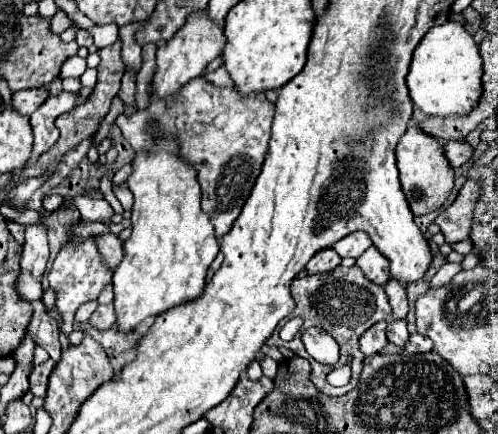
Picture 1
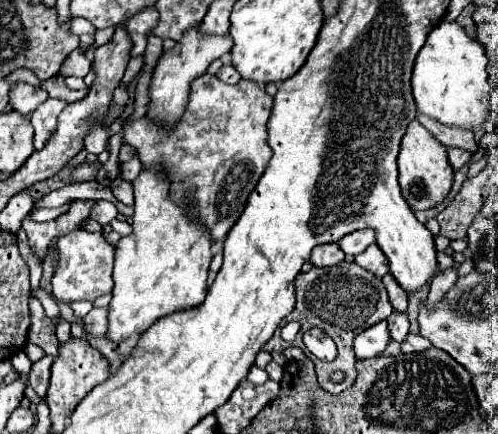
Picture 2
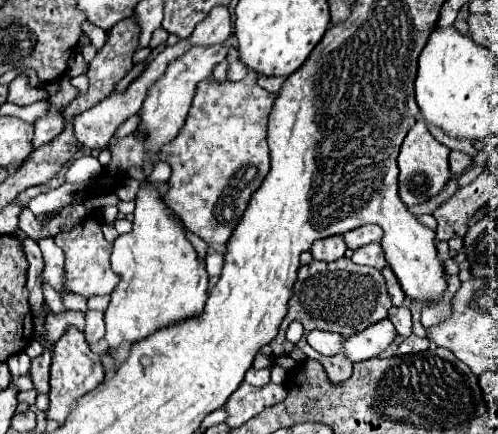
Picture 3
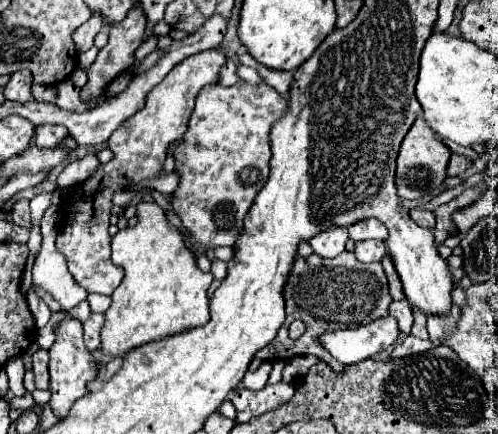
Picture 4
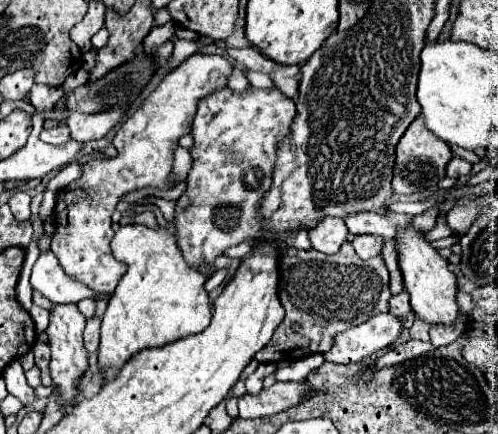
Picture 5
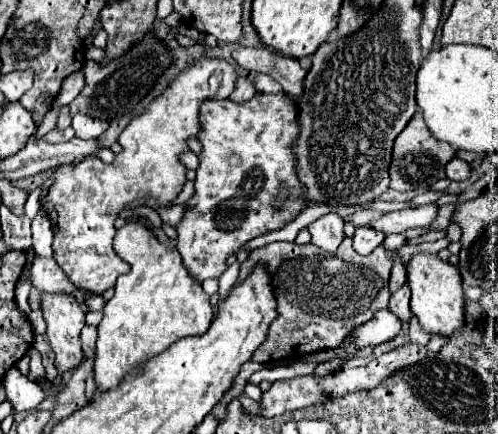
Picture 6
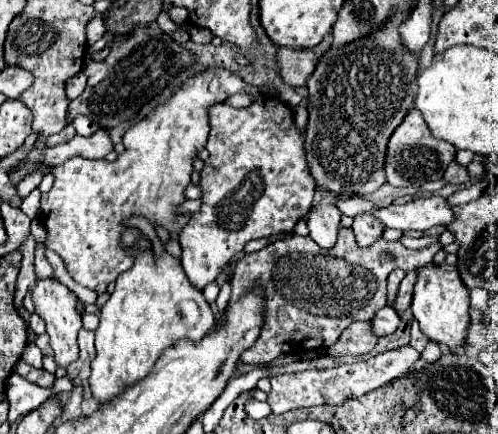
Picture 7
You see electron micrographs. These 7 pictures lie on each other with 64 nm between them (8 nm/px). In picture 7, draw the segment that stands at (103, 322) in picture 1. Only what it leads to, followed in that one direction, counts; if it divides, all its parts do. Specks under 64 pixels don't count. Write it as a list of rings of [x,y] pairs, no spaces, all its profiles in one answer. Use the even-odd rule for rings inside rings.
[[[82,328],[80,334],[78,334],[78,344],[80,344],[80,358],[66,368],[66,372],[68,372],[66,376],[70,380],[74,380],[82,368],[90,366],[90,362],[94,358],[94,332]]]

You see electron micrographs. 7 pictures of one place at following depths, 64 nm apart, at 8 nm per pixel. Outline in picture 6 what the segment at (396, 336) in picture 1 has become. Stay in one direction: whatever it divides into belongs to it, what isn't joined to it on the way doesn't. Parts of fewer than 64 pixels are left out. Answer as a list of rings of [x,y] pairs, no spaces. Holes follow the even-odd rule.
[[[408,282],[396,290],[390,298],[390,306],[388,306],[402,322],[408,322],[412,318],[412,312],[410,312],[410,286]]]

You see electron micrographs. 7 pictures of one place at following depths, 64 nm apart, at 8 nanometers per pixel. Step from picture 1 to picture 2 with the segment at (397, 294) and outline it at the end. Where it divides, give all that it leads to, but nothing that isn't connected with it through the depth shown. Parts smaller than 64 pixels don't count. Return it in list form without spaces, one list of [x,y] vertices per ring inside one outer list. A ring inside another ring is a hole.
[[[388,272],[384,278],[382,278],[382,282],[384,282],[384,286],[386,286],[386,290],[388,290],[388,296],[390,296],[390,302],[392,302],[392,306],[396,308],[396,310],[406,310],[406,306],[408,306],[408,294],[396,284],[396,280],[394,280],[394,276]]]

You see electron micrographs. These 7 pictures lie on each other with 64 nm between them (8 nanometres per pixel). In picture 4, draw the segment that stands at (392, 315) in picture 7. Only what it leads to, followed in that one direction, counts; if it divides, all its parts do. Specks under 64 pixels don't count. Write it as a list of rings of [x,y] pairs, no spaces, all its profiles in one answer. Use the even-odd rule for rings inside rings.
[[[384,316],[354,330],[326,332],[324,336],[320,336],[320,342],[338,362],[346,366],[362,362],[386,350],[398,340],[398,334],[400,328],[396,320],[392,316]]]

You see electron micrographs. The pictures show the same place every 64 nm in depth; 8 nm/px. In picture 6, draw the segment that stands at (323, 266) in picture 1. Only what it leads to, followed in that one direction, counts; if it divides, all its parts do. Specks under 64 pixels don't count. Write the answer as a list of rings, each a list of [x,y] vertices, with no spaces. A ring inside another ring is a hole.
[[[326,214],[308,224],[308,230],[312,234],[312,244],[326,252],[336,252],[344,238],[344,220],[338,214]]]

